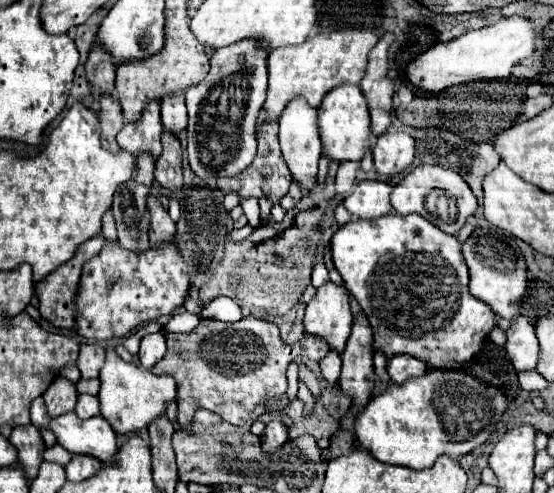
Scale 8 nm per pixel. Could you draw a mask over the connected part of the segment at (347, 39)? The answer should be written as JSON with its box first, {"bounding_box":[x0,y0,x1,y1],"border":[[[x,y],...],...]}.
{"bounding_box":[264,28,378,120],"border":[[[348,28],[348,30],[322,30],[306,42],[290,48],[274,48],[268,56],[268,98],[264,108],[268,112],[268,120],[278,120],[284,106],[294,96],[304,96],[310,106],[318,108],[322,96],[330,92],[334,86],[344,82],[358,84],[364,78],[368,68],[368,54],[378,42],[378,34],[366,28]]]}

